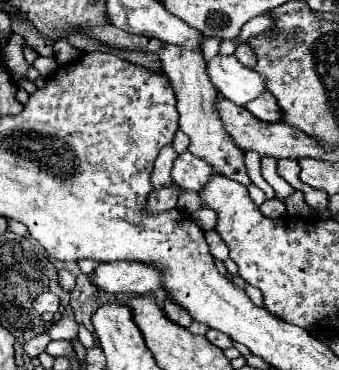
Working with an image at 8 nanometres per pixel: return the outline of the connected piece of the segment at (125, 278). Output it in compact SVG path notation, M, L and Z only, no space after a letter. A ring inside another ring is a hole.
M138 261L102 263L92 275L92 283L106 293L152 293L162 289L160 267Z

